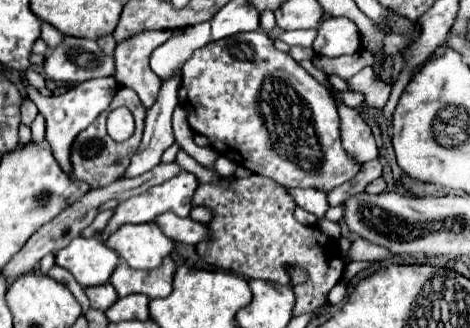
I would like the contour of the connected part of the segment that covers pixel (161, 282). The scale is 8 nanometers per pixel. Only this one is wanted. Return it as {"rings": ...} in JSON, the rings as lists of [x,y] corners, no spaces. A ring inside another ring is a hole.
{"rings":[[[169,256],[163,260],[161,268],[155,270],[133,270],[129,268],[129,264],[121,262],[109,278],[109,284],[113,284],[119,297],[141,293],[155,299],[169,296],[173,288],[173,272],[175,262]]]}

